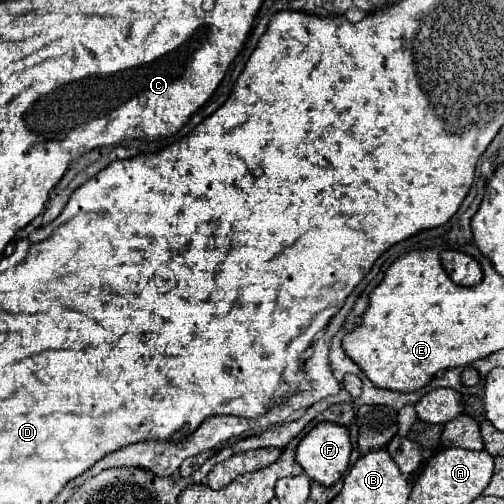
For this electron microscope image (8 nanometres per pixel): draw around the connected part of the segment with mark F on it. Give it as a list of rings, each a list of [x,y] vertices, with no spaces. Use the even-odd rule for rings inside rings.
[[[320,422],[316,424],[298,444],[296,448],[296,460],[304,468],[304,472],[318,484],[322,486],[332,486],[338,482],[350,462],[352,454],[352,442],[350,442],[350,432],[346,426],[338,426],[334,422]]]

